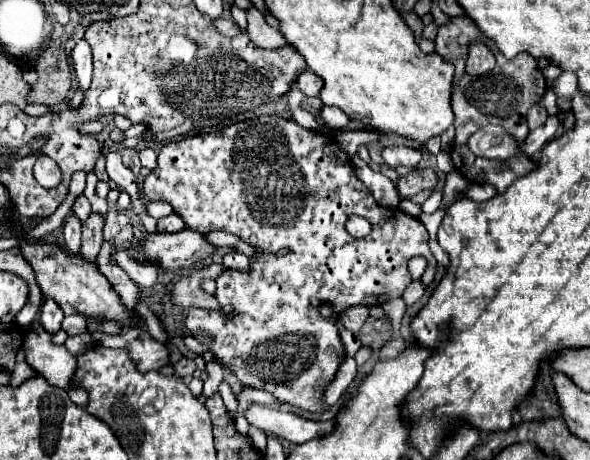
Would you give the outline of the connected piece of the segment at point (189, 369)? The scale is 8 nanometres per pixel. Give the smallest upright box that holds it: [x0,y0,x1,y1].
[173,357,197,377]

